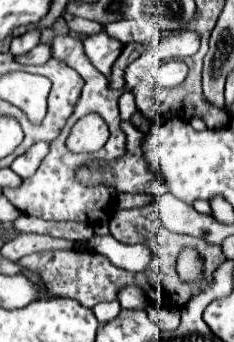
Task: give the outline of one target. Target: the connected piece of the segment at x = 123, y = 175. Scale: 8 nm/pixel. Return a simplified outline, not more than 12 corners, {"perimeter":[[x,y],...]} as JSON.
{"perimeter":[[122,122],[126,154],[92,162],[78,172],[84,184],[110,184],[118,192],[170,192],[146,164],[142,140],[132,122]]}

